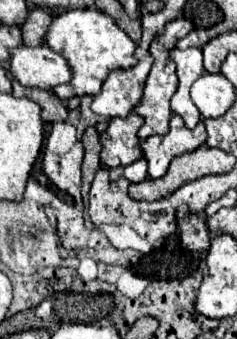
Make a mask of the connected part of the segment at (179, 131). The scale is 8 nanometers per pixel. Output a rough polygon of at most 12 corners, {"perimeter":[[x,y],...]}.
{"perimeter":[[172,115],[166,135],[142,141],[148,177],[162,177],[176,155],[206,145],[202,121],[184,127]]}

